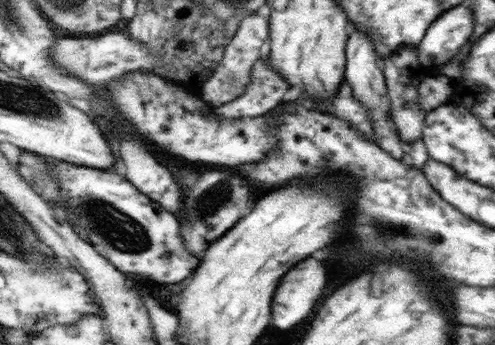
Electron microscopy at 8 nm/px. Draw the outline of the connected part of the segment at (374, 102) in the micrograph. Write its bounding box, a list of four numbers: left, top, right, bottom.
[345,31,408,160]

